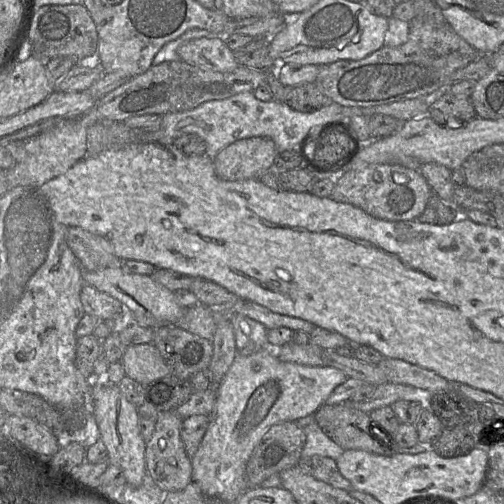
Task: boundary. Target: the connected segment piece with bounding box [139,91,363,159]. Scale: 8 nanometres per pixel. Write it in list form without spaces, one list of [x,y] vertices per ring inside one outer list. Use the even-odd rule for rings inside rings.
[[[246,91],[221,100],[210,100],[185,111],[166,113],[162,116],[159,130],[143,133],[143,141],[158,144],[172,144],[173,140],[184,134],[196,134],[206,143],[206,154],[212,159],[229,144],[249,137],[267,137],[274,141],[278,153],[298,149],[307,136],[320,124],[338,120],[349,120],[353,116],[363,116],[362,107],[342,106],[329,103],[312,112],[292,109],[283,101],[261,101],[253,92]]]

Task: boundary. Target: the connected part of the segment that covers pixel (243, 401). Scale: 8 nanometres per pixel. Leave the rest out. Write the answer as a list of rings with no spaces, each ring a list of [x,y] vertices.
[[[268,343],[265,348],[249,355],[237,354],[221,380],[217,400],[210,414],[209,427],[196,454],[191,458],[192,482],[207,496],[236,503],[248,489],[247,463],[264,434],[275,424],[296,422],[300,418],[314,415],[325,404],[332,391],[348,379],[343,371],[334,367],[304,366],[281,361],[269,352],[269,346]]]

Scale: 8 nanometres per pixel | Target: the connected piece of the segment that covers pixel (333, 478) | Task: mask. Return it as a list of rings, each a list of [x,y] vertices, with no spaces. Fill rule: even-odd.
[[[312,456],[309,459],[301,458],[297,467],[304,473],[334,488],[347,492],[354,490],[351,483],[340,473],[334,459],[323,456]]]

